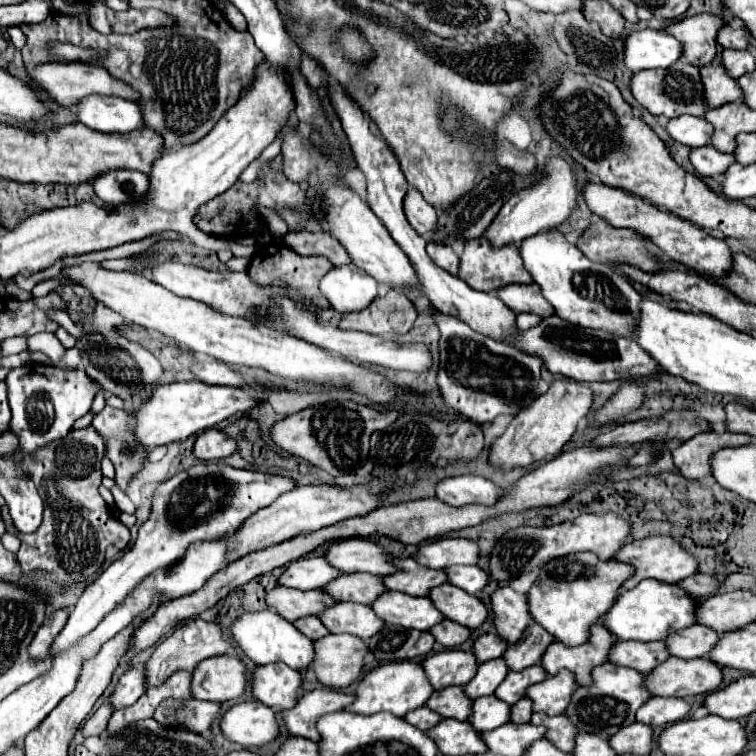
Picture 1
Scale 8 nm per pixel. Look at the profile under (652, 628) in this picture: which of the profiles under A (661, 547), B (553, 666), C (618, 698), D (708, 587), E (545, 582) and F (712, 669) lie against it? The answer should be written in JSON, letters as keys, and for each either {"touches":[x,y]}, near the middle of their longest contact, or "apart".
{"A":{"touches":[650,578]},"B":{"touches":[609,630]},"C":"apart","D":{"touches":[687,593]},"E":{"touches":[611,606]},"F":"apart"}

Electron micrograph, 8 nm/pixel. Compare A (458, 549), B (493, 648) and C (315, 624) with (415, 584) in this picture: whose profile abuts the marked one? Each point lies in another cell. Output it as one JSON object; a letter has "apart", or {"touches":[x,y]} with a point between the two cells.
{"A":{"touches":[426,565]},"B":"apart","C":"apart"}

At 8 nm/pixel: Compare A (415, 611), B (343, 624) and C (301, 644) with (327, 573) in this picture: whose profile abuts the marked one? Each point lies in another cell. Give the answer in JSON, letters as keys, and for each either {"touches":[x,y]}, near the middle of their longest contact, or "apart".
{"A":"apart","B":"apart","C":"apart"}

